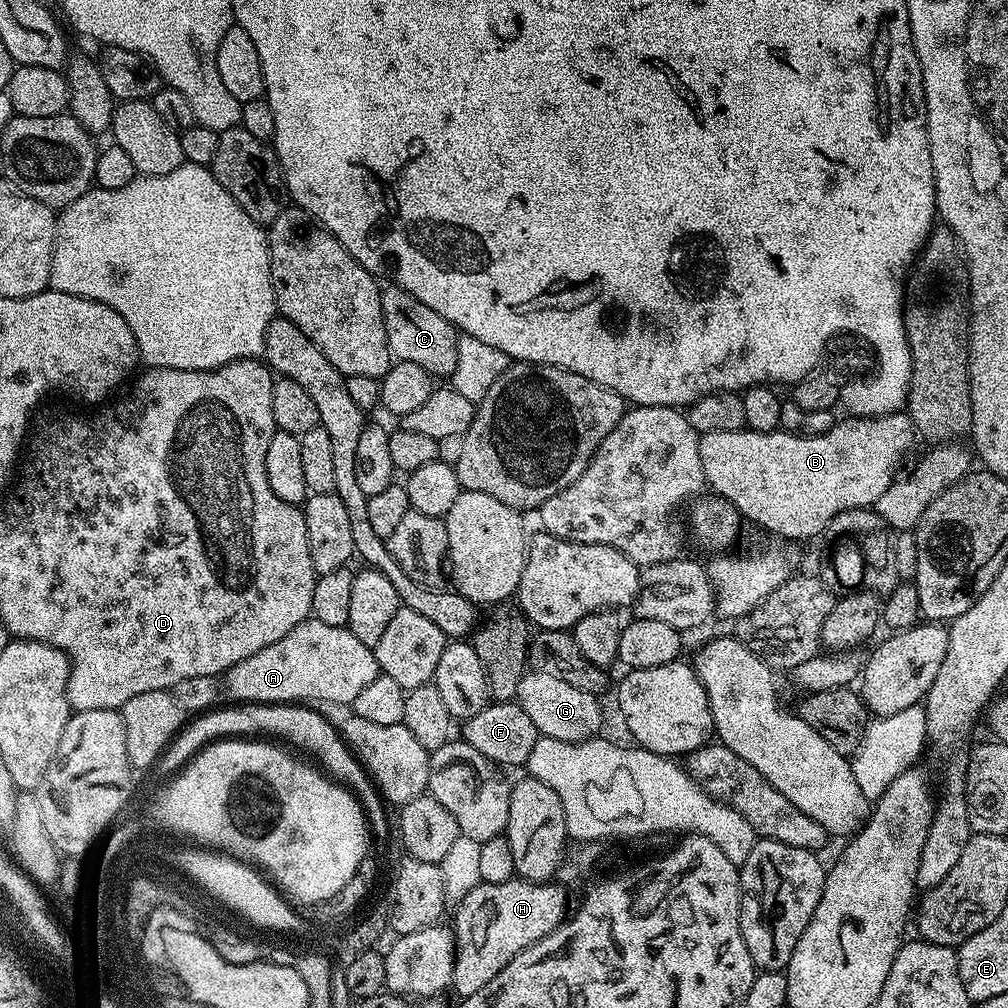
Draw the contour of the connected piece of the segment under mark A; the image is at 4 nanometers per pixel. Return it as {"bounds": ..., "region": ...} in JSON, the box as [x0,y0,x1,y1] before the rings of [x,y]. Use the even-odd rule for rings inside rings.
{"bounds":[222,618,382,706],"region":[[[314,618],[303,620],[286,638],[266,646],[266,650],[258,650],[258,654],[250,654],[246,658],[223,673],[222,688],[229,696],[229,701],[240,704],[290,704],[293,702],[316,702],[321,700],[324,704],[344,704],[351,706],[354,698],[374,682],[374,678],[382,675],[380,664],[376,660],[376,653],[366,646],[366,642],[358,642],[347,626],[326,626],[326,622],[318,622]]]}

